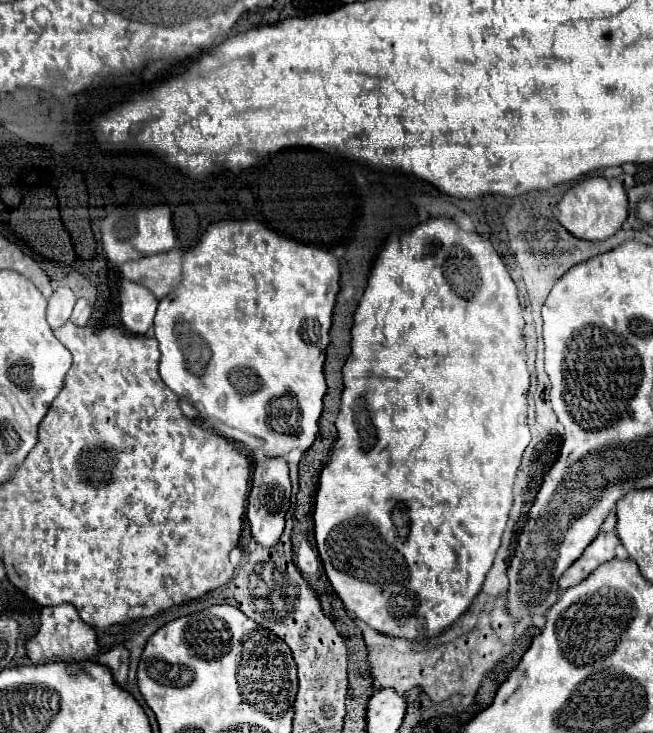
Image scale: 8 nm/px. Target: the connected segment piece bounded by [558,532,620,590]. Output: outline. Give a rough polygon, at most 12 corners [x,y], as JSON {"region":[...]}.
{"region":[[600,532],[558,580],[566,590],[614,558],[614,532]]}

